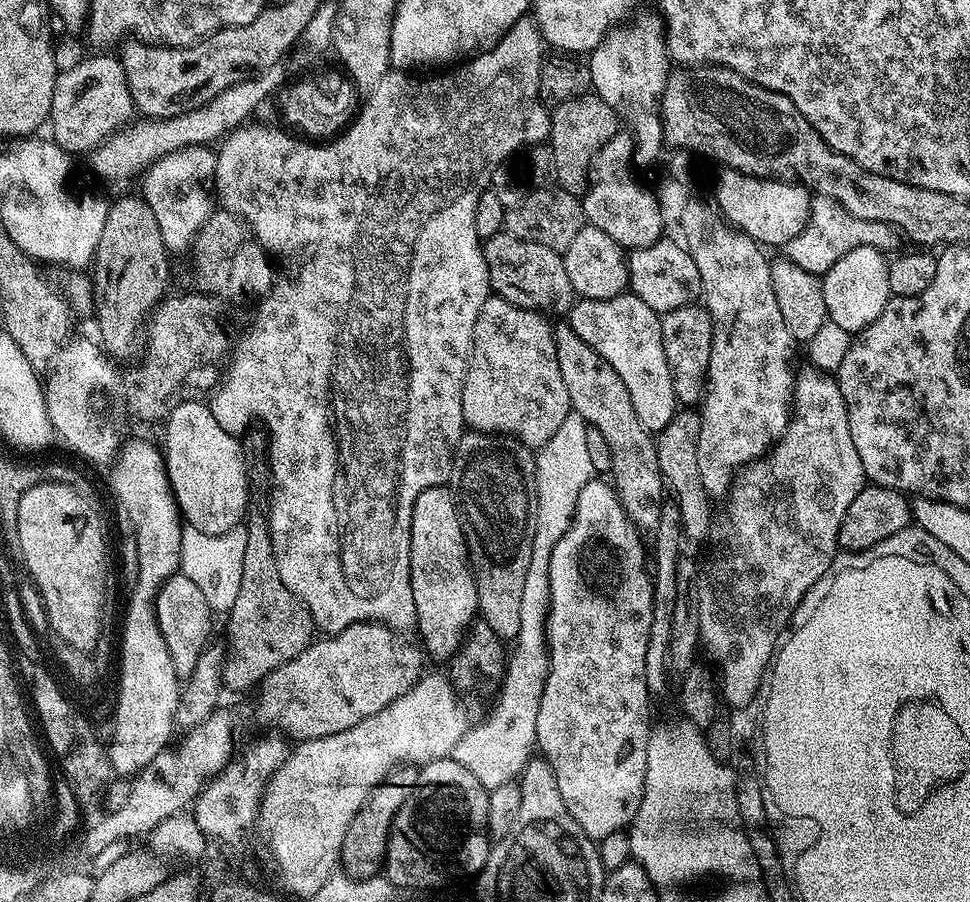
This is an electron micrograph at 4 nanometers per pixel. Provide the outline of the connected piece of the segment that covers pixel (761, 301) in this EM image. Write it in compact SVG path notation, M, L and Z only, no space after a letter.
M688 204L680 212L680 224L684 227L682 243L688 253L694 258L694 266L698 266L698 274L702 278L703 307L708 309L712 319L712 341L710 342L710 366L708 367L708 383L699 405L698 413L700 418L700 433L698 434L698 474L702 478L702 486L708 492L709 497L727 497L733 491L734 481L738 473L747 468L749 464L759 460L761 456L768 455L772 451L777 440L784 437L788 428L788 421L792 419L792 396L796 392L797 369L792 368L792 347L794 341L790 330L786 330L786 322L782 322L782 310L778 310L778 298L774 298L774 282L772 281L772 266L769 257L764 257L765 249L749 238L746 233L739 232L731 224L725 222L711 207L704 204Z

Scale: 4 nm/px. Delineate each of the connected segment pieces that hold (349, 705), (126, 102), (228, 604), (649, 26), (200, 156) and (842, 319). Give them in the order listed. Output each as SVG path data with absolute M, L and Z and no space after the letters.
M364 621L352 623L346 630L320 638L324 640L312 641L306 650L302 650L290 662L275 668L262 681L254 710L255 718L266 726L274 724L282 728L280 730L283 733L298 742L328 737L358 725L363 719L388 706L395 698L401 697L423 675L422 668L426 661L423 649L415 641L412 643L402 636L405 635L384 624Z
M92 54L68 69L57 71L54 82L54 102L50 106L51 139L55 140L62 151L69 154L76 152L91 153L108 136L133 119L134 109L130 86L115 55Z
M187 526L182 530L179 571L190 578L190 582L195 582L198 590L202 590L213 613L224 614L234 606L234 598L238 598L238 586L242 586L242 557L245 551L246 530L243 526L213 536Z
M653 14L652 17L644 16L641 20L634 20L613 28L605 36L604 41L587 57L586 63L590 70L595 95L615 110L623 127L630 133L634 141L634 160L637 165L640 165L654 163L659 158L660 151L665 151L666 148L664 123L660 120L660 99L664 93L664 87L668 84L670 57L661 17Z
M190 144L185 148L175 148L173 152L167 152L159 160L149 164L143 173L142 197L154 212L162 242L169 253L187 253L204 223L212 216L214 196L210 191L210 181L215 175L216 152L207 144Z
M858 246L858 250L850 250L850 254L838 258L838 262L834 262L834 266L824 273L822 283L828 319L853 334L870 326L870 322L882 314L892 296L885 253L870 246Z

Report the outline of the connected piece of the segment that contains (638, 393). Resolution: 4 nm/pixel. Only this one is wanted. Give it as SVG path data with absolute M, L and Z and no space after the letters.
M628 290L605 300L577 299L566 313L574 334L618 370L618 378L622 378L626 390L630 390L630 402L634 402L638 422L653 434L659 434L678 411L670 366L666 366L666 352L662 350L660 318L661 313L650 310L642 298Z

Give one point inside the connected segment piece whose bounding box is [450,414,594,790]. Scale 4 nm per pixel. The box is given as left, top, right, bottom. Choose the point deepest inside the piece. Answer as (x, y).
(495, 752)

